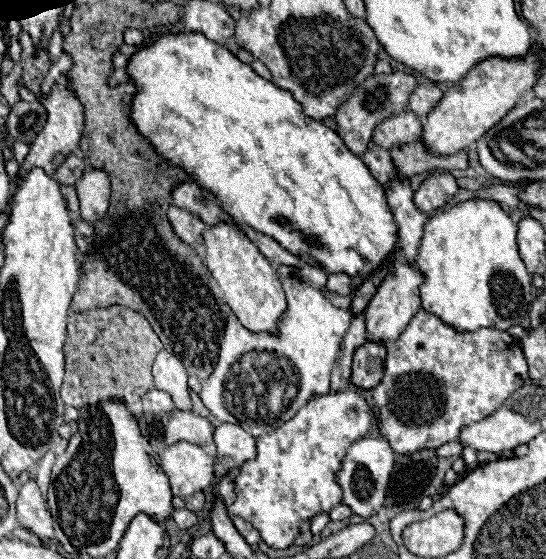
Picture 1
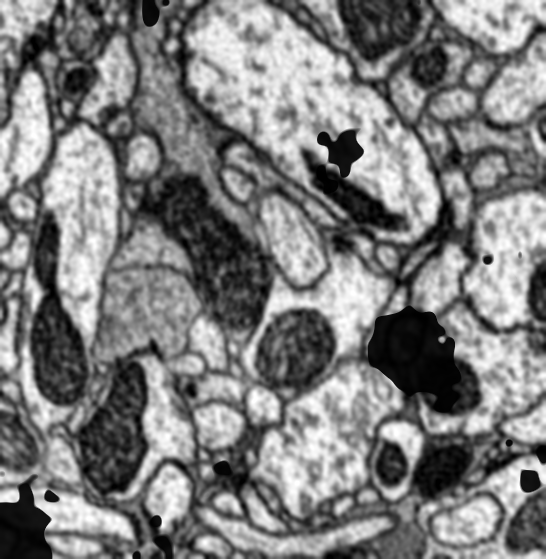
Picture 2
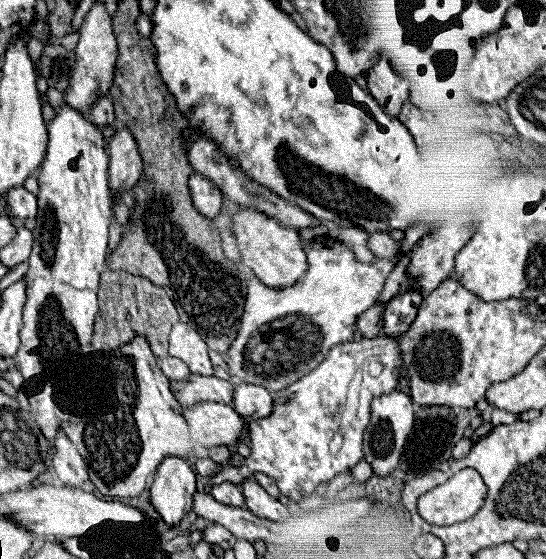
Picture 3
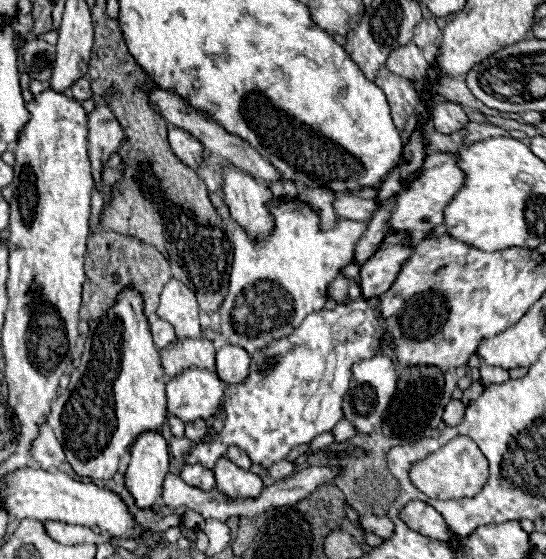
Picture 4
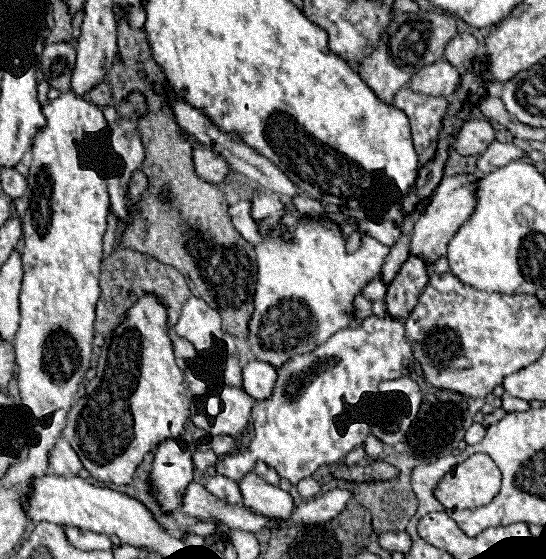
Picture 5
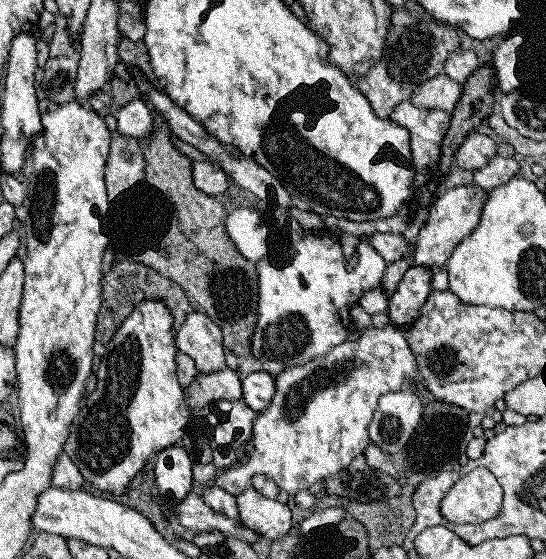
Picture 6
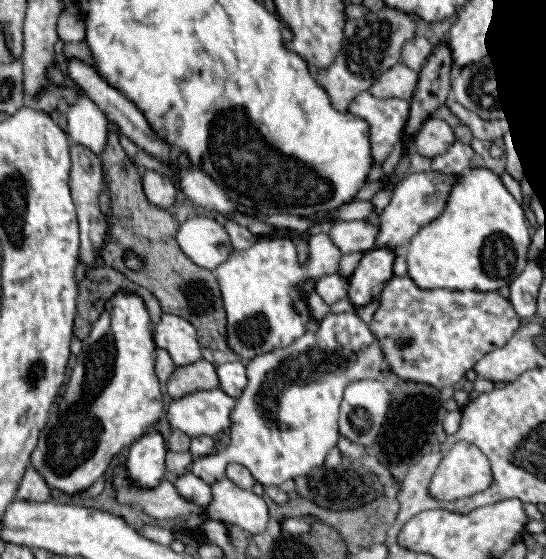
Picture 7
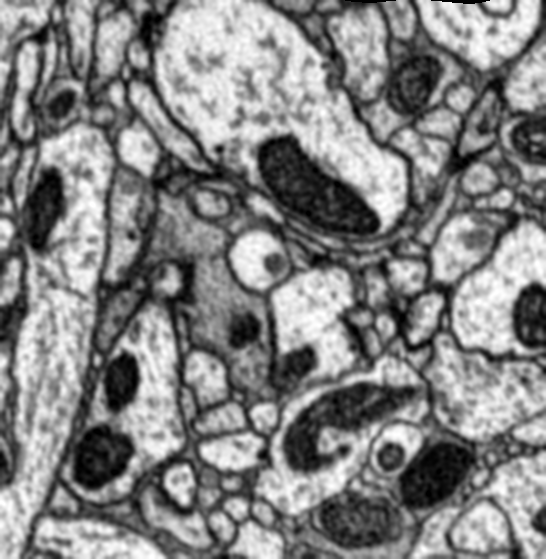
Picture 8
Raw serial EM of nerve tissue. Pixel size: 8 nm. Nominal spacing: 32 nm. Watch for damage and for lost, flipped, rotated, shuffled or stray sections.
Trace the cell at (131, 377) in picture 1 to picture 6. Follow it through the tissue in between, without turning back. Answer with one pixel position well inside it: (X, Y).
(129, 283)

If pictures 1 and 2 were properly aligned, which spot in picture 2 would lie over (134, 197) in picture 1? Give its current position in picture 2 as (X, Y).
(188, 157)

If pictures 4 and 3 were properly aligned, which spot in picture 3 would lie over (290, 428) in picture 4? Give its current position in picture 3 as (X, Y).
(315, 462)

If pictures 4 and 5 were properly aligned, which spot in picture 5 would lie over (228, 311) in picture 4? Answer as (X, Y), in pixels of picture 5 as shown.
(252, 330)

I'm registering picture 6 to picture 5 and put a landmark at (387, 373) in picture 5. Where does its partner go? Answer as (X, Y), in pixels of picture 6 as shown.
(387, 387)

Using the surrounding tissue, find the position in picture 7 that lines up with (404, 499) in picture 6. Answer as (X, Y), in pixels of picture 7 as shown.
(385, 495)

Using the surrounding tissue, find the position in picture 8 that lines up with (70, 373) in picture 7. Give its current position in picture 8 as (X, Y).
(92, 388)

